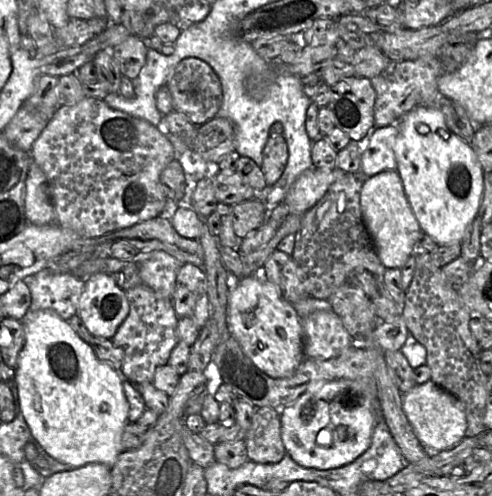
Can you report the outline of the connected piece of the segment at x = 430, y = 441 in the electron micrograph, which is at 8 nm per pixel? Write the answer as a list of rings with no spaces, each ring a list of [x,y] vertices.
[[[430,379],[402,394],[402,408],[429,456],[454,447],[466,436],[467,419],[463,404]]]

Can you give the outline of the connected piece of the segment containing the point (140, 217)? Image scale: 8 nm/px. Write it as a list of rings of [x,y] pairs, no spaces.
[[[85,97],[74,105],[58,106],[54,115],[49,119],[45,129],[34,142],[30,155],[32,161],[42,169],[46,176],[49,196],[55,210],[56,223],[66,229],[74,231],[81,237],[98,237],[118,229],[127,228],[137,223],[156,218],[167,209],[168,199],[160,181],[160,174],[173,159],[177,159],[175,149],[170,139],[167,134],[159,130],[158,127],[153,126],[143,119],[113,109],[109,107],[104,100]]]

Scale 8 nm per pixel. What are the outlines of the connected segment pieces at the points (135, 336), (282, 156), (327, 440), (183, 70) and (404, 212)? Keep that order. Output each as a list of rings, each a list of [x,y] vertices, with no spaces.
[[[139,285],[128,289],[126,297],[129,313],[112,337],[112,342],[123,350],[122,375],[133,384],[153,382],[158,366],[168,363],[173,348],[178,343],[178,317],[173,300]]]
[[[269,136],[263,149],[261,166],[268,187],[273,186],[282,176],[287,161],[288,146],[284,136]]]
[[[346,378],[319,381],[282,410],[285,450],[297,464],[307,468],[327,470],[349,464],[369,448],[378,410],[375,386]]]
[[[189,57],[180,61],[167,87],[172,95],[174,111],[184,114],[196,126],[215,118],[223,101],[222,85],[218,75],[208,63],[198,58]]]
[[[396,170],[366,178],[360,194],[363,222],[372,238],[376,253],[385,268],[399,268],[417,251],[422,230],[407,200],[403,183]]]

